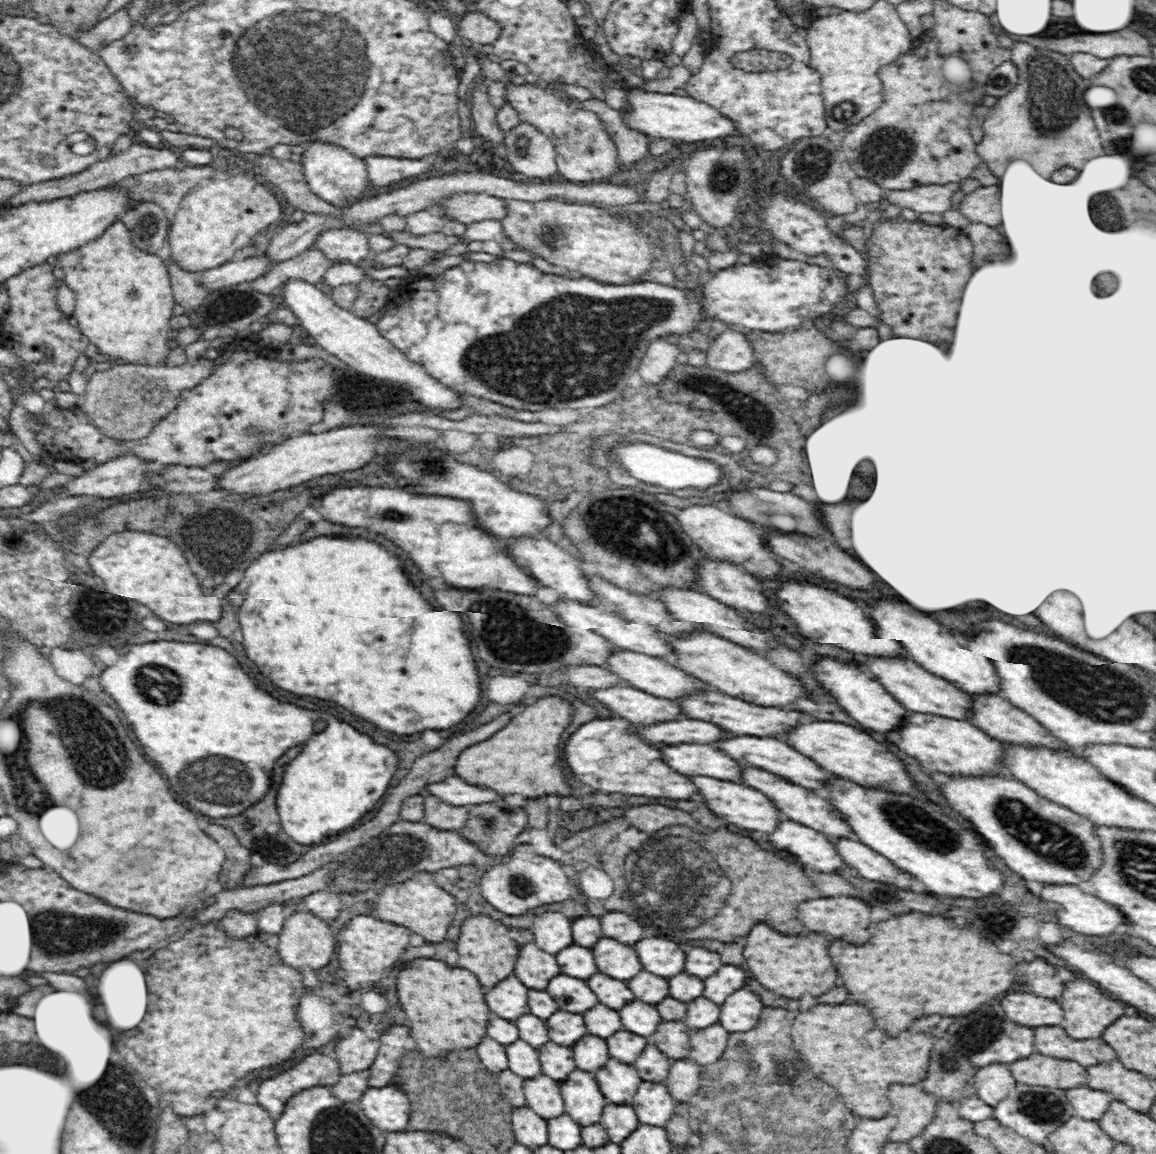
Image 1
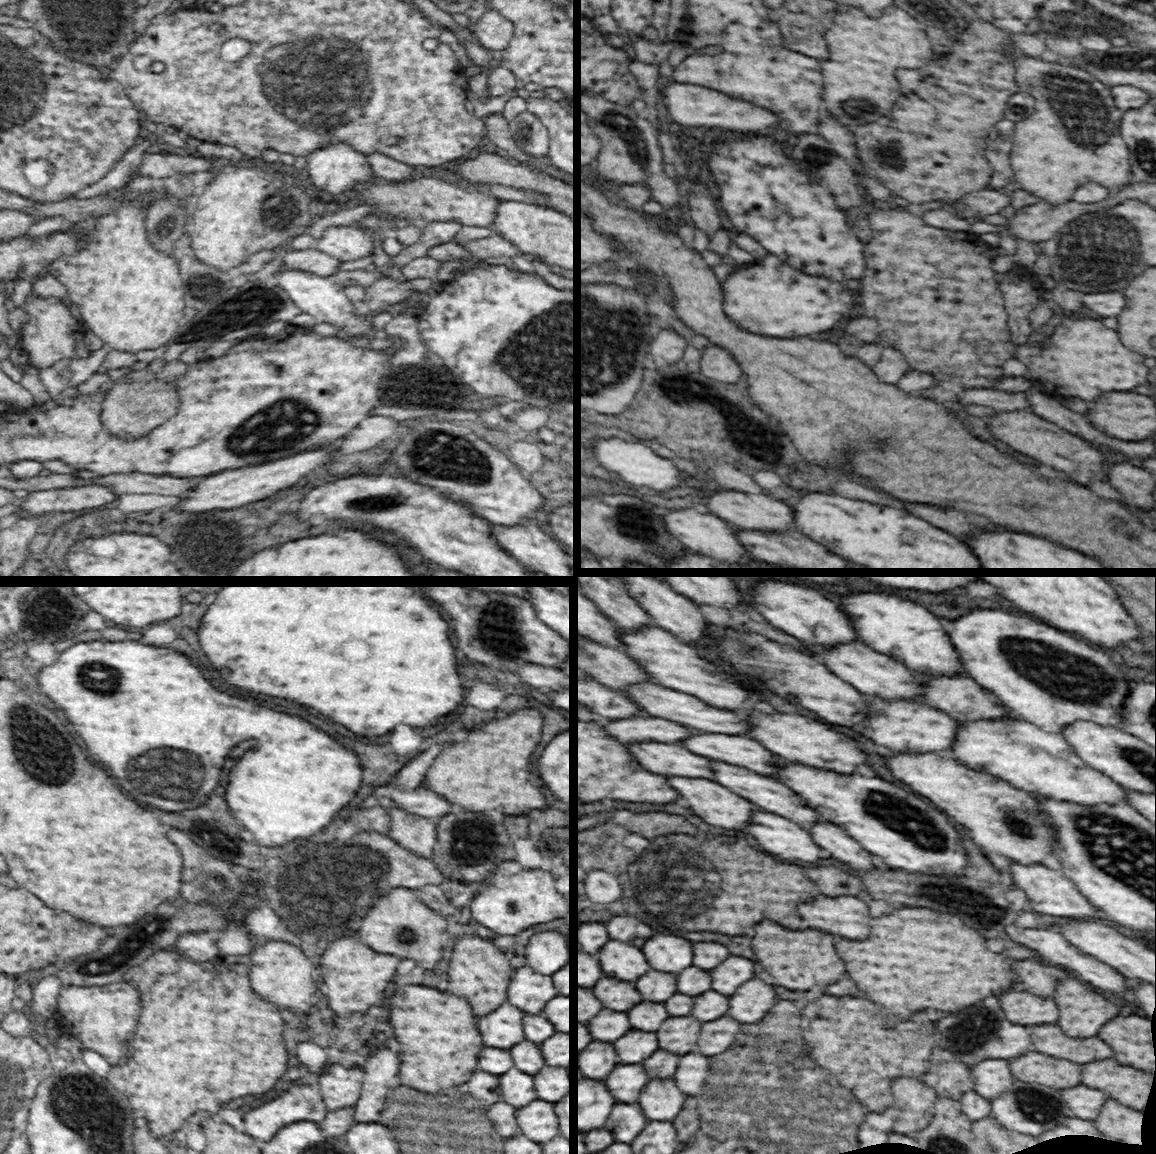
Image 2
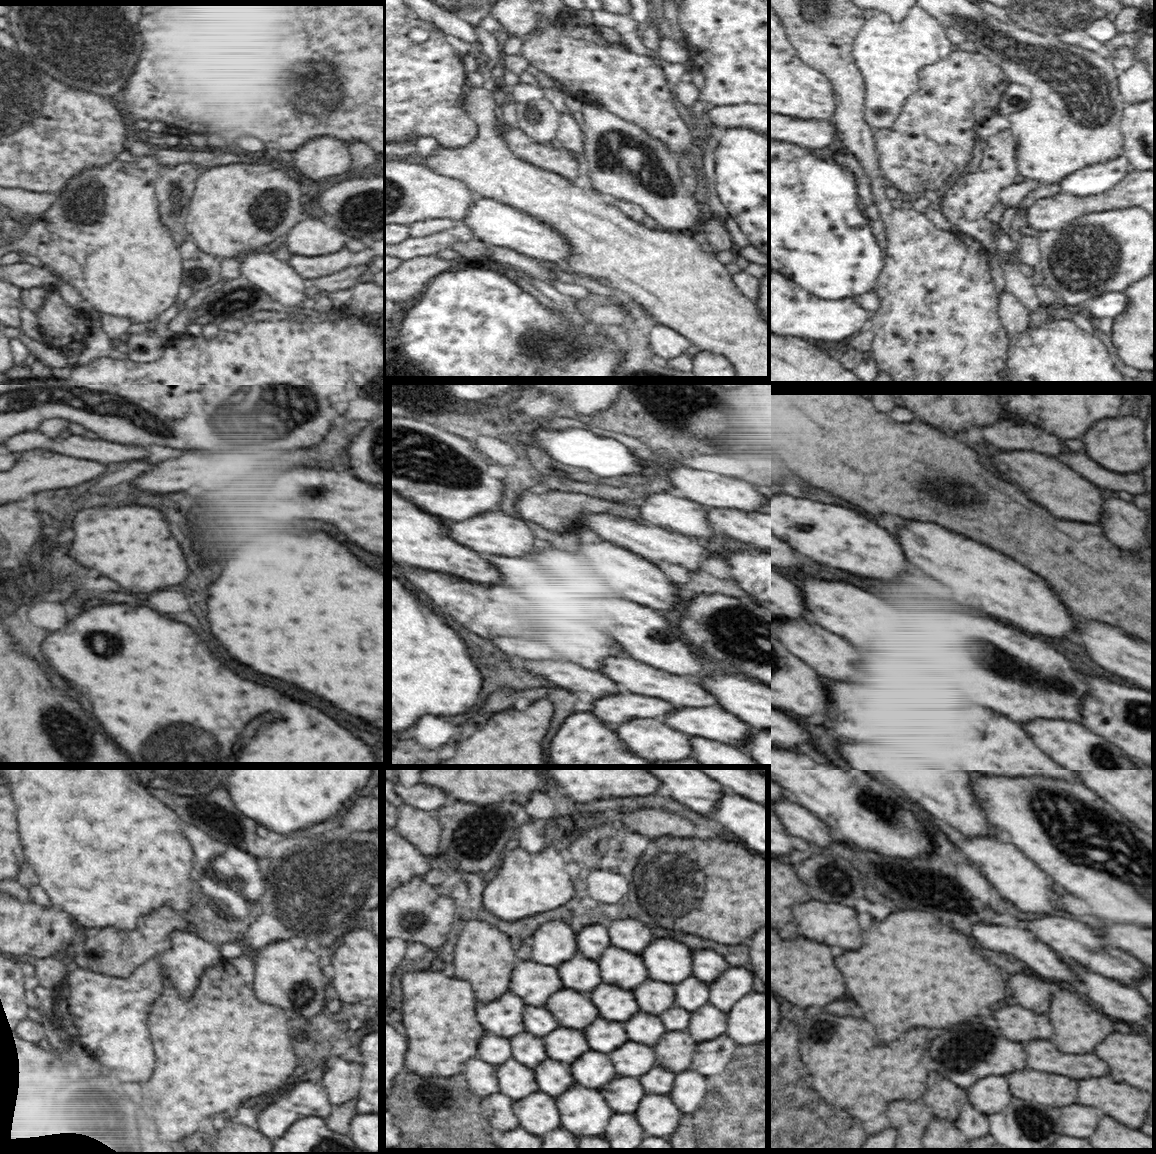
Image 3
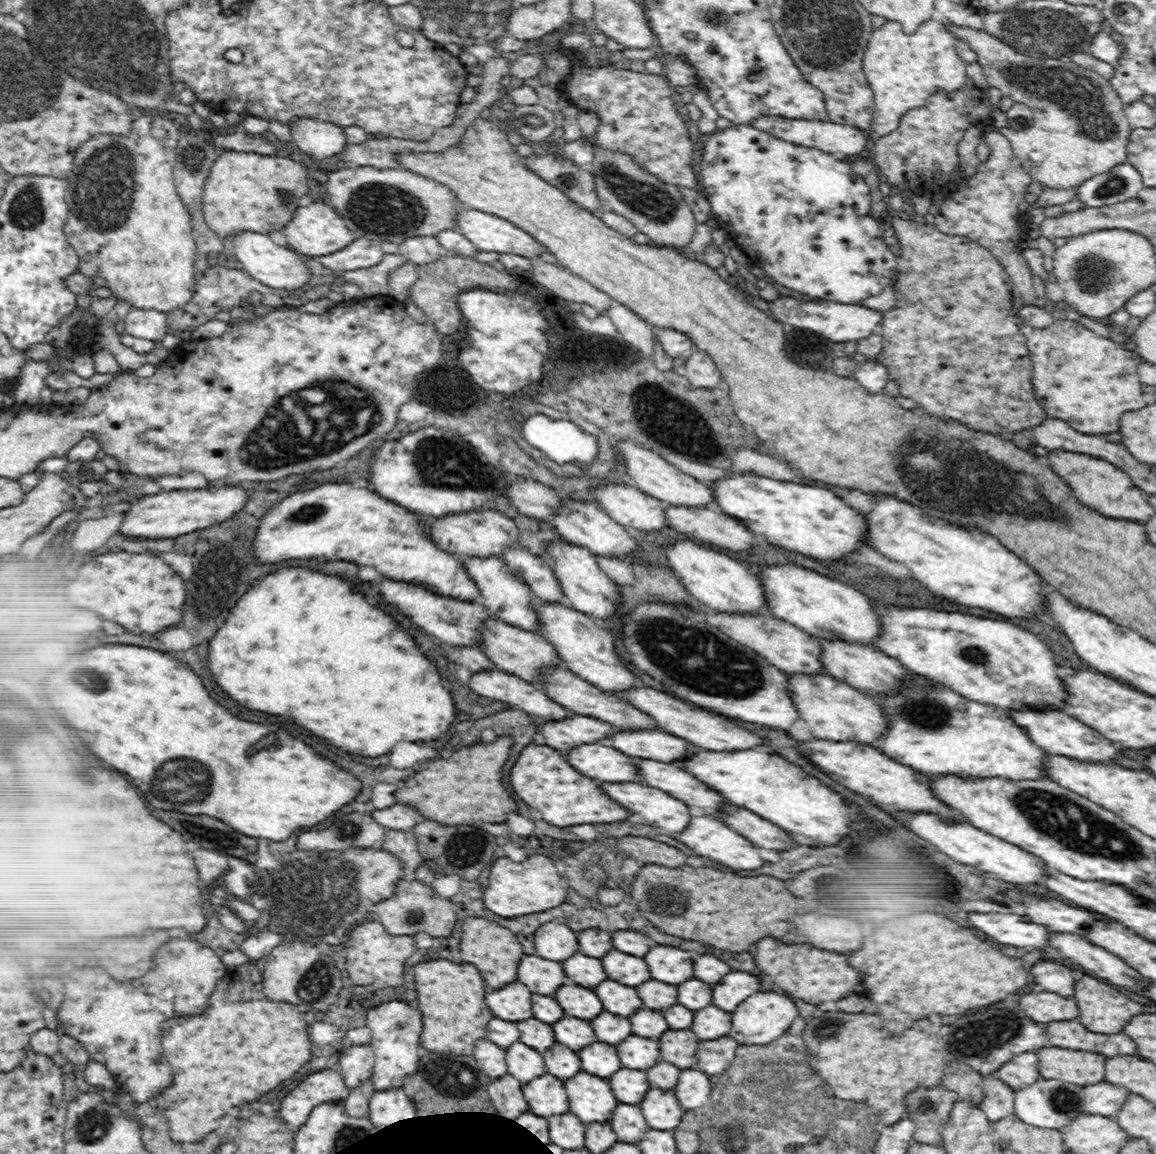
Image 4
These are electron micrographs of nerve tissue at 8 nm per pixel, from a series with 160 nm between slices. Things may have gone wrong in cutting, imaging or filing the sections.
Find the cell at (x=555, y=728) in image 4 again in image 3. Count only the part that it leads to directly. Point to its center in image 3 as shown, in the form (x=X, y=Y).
(x=610, y=709)

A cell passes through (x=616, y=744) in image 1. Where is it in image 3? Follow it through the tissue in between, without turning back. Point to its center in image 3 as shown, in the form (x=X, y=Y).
(x=586, y=754)

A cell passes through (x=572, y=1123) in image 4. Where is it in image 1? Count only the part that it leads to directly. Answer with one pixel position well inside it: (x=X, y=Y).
(x=564, y=1134)

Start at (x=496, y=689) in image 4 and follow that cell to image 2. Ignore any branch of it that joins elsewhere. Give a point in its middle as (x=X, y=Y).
(x=604, y=701)

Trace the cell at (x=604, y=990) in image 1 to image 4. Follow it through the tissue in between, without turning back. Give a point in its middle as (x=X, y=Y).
(x=620, y=999)

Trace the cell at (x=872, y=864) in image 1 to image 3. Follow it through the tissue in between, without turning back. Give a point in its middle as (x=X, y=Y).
(x=800, y=822)

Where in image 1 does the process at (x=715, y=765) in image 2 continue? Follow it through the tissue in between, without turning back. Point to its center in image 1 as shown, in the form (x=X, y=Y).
(x=798, y=804)

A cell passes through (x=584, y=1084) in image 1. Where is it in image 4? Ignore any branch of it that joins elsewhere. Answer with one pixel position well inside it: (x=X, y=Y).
(x=591, y=1100)

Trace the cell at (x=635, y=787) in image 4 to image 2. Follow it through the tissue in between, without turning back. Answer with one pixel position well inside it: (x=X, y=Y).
(x=711, y=803)

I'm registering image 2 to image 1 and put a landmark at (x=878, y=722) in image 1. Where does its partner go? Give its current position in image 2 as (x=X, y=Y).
(x=868, y=721)

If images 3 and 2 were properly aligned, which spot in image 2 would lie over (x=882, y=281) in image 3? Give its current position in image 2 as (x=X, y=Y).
(x=881, y=276)

